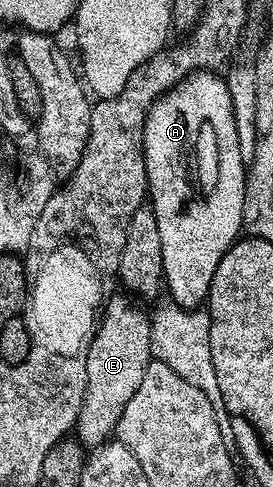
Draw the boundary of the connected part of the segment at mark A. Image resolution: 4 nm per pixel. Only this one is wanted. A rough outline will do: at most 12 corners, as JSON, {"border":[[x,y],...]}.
{"border":[[226,79],[143,127],[165,288],[195,310],[240,239],[247,164]]}

